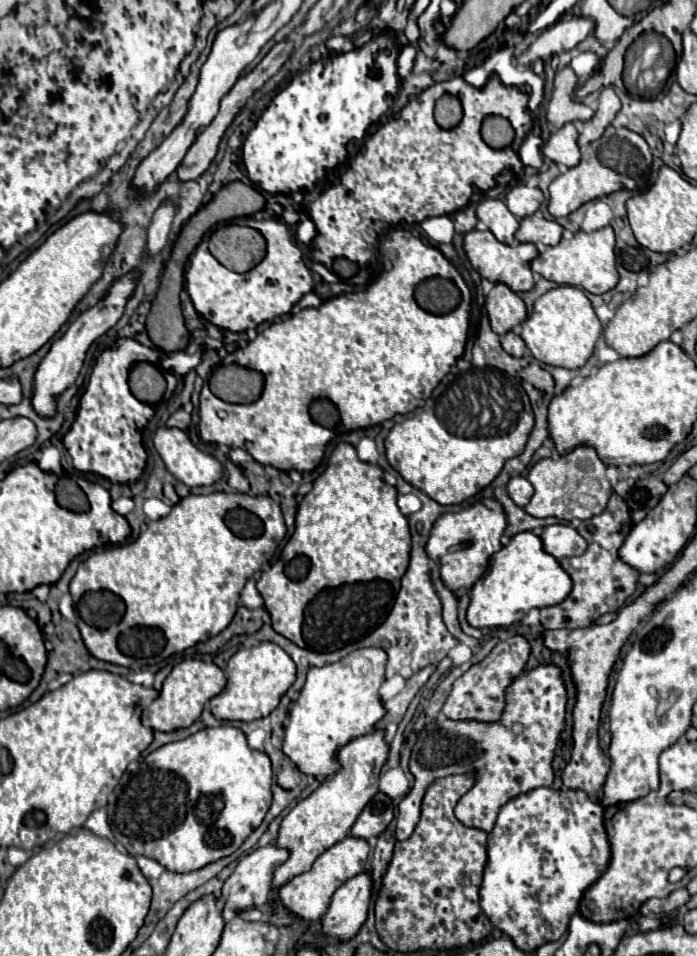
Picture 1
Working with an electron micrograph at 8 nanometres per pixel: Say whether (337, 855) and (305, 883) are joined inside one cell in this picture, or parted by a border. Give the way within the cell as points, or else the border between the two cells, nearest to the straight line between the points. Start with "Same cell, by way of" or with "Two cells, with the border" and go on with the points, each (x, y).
Same cell, by way of (326, 875)

